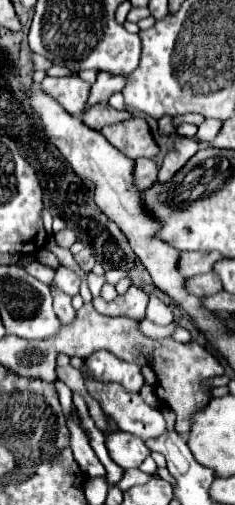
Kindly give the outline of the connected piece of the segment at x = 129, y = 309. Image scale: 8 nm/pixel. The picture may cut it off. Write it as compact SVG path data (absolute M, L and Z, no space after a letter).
M129 286L129 290L123 296L117 296L113 302L105 302L101 298L93 298L93 306L103 316L131 316L135 320L145 318L149 296L137 288Z

